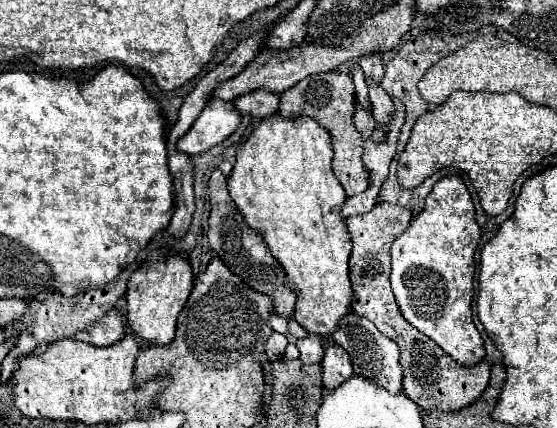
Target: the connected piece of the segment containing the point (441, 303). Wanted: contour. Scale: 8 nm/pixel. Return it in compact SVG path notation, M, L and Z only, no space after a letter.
M452 174L434 184L424 210L412 218L408 230L390 248L390 284L400 314L462 366L472 366L486 356L482 338L470 318L470 290L474 290L474 254L478 242L480 226L474 220L470 192L462 178Z

